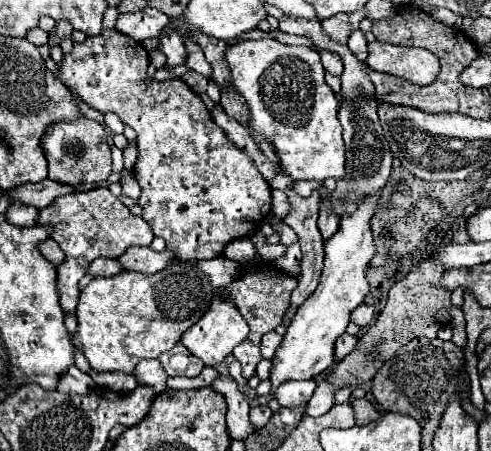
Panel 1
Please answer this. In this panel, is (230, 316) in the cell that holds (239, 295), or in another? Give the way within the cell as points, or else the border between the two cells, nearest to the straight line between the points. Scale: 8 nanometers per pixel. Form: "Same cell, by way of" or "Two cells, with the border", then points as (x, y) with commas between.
Two cells, with the border (218, 294), (225, 298), (225, 300), (229, 300), (240, 311), (240, 315), (246, 320), (250, 328), (247, 339), (234, 348), (233, 354)

